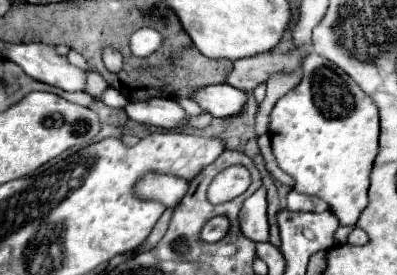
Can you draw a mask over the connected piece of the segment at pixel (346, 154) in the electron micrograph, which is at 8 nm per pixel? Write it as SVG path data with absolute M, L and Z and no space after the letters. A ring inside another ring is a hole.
M310 53L302 63L302 81L286 93L270 115L272 151L282 171L294 177L294 189L322 197L340 225L356 225L368 205L370 169L378 153L378 107L340 67Z

